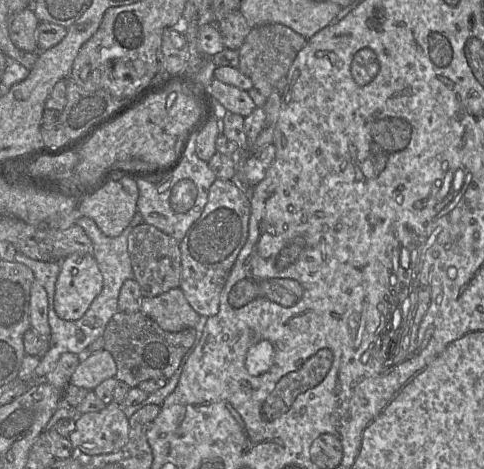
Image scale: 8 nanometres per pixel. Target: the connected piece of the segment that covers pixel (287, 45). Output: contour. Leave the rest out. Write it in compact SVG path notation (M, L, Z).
M279 23L253 28L239 49L239 70L252 80L254 88L268 98L278 81L287 77L297 55L306 43L307 39L302 35Z

